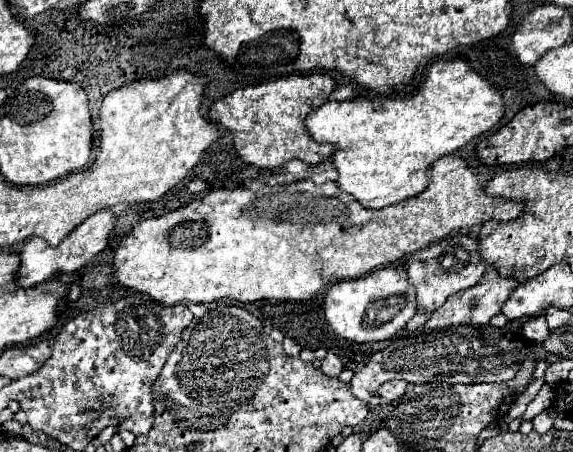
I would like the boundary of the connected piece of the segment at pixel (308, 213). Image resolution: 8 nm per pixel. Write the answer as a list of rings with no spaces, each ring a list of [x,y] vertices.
[[[447,155],[441,157],[439,161],[435,161],[435,165],[431,165],[431,183],[427,187],[427,191],[419,193],[419,197],[411,197],[411,201],[401,201],[399,205],[391,205],[391,207],[383,207],[383,209],[365,209],[363,205],[359,205],[359,201],[355,201],[351,195],[347,195],[345,191],[341,191],[333,181],[325,181],[323,185],[317,185],[313,181],[297,181],[297,183],[285,183],[285,185],[275,185],[275,187],[261,187],[259,191],[249,191],[249,189],[217,189],[217,191],[209,191],[205,193],[201,199],[191,201],[185,207],[179,207],[167,215],[161,217],[153,217],[153,219],[145,219],[135,223],[135,227],[121,239],[121,243],[113,249],[113,277],[115,283],[125,287],[125,289],[135,289],[139,293],[145,293],[149,297],[153,297],[155,301],[159,301],[161,305],[175,305],[175,303],[219,303],[219,301],[239,301],[239,303],[253,303],[253,301],[261,301],[261,299],[277,299],[277,301],[307,301],[311,297],[315,297],[323,287],[327,287],[329,283],[341,281],[341,279],[357,279],[369,271],[373,271],[379,265],[391,265],[419,249],[425,249],[431,243],[441,241],[445,235],[455,235],[461,229],[471,229],[475,225],[481,225],[489,219],[496,217],[501,221],[514,221],[523,212],[523,205],[519,201],[505,199],[491,199],[483,193],[483,185],[475,183],[475,171],[459,157],[455,155]]]

